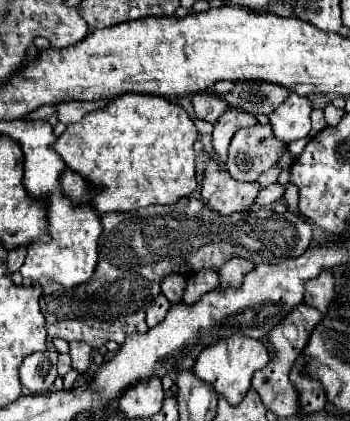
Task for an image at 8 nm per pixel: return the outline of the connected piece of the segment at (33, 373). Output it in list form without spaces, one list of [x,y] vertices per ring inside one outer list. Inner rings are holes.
[[[47,348],[23,358],[19,366],[19,380],[29,390],[47,390],[57,378],[57,350]]]

